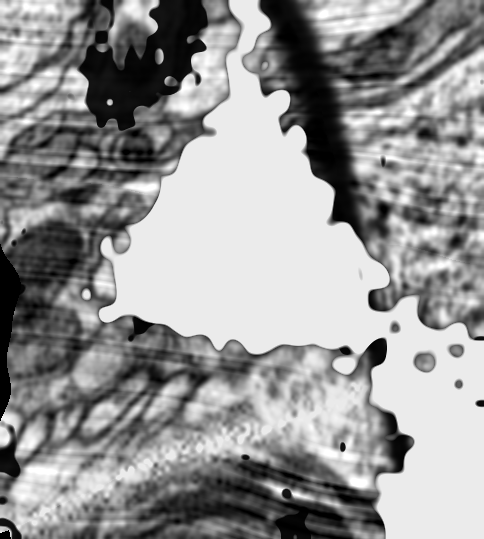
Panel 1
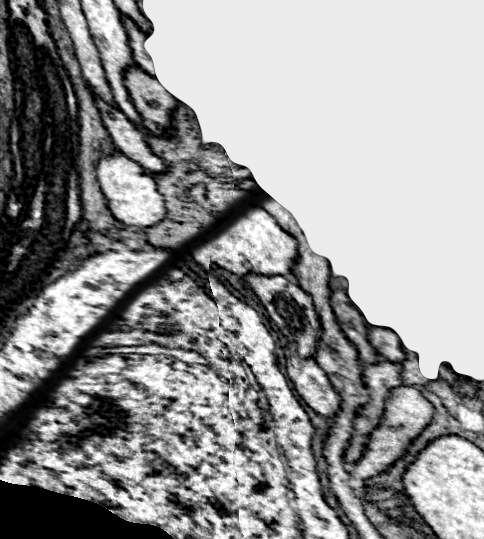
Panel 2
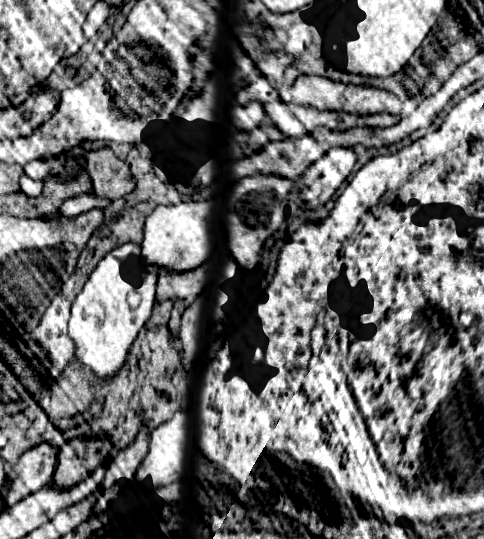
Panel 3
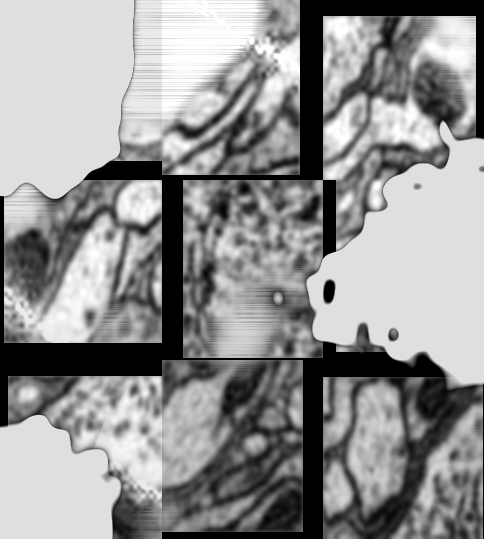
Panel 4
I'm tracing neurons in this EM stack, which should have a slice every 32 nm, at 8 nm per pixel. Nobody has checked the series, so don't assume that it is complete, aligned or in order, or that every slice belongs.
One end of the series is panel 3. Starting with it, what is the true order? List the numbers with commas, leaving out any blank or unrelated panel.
3, 2, 4, 1

